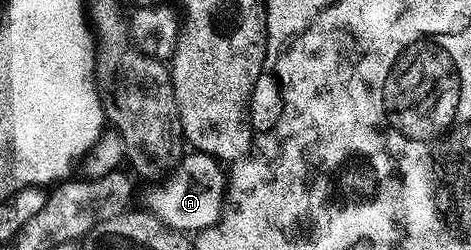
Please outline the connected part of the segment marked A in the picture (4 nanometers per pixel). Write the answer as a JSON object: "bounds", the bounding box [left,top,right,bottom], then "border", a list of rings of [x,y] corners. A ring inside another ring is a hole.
{"bounds":[145,152,228,232],"border":[[[187,152],[187,155],[182,158],[183,155],[174,163],[171,173],[162,181],[162,184],[152,185],[155,187],[148,192],[145,206],[150,213],[161,219],[169,228],[184,232],[198,232],[214,226],[218,222],[223,211],[223,200],[227,196],[228,175],[219,159],[210,158],[208,154]]]}

